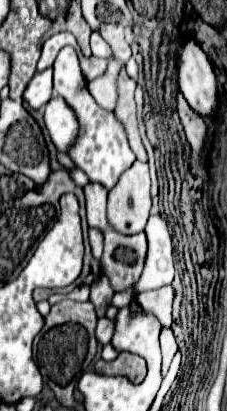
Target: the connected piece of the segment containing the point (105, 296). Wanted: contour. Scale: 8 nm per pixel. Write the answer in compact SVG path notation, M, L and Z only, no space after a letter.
M105 276L97 278L93 284L91 284L91 296L89 296L89 302L95 306L95 312L97 316L105 316L105 310L109 308L111 304L111 298L113 298L113 288L109 286L109 280Z

